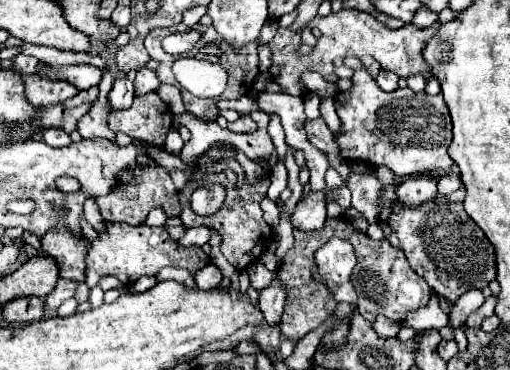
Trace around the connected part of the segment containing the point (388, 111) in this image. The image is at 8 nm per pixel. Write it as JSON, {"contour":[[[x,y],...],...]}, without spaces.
{"contour":[[[348,56],[344,64],[354,70],[354,88],[336,96],[336,112],[342,120],[342,136],[336,138],[340,156],[344,160],[366,160],[376,166],[386,166],[396,176],[450,172],[454,162],[450,160],[446,148],[450,146],[452,120],[442,94],[416,94],[410,88],[384,92],[358,58]]]}

